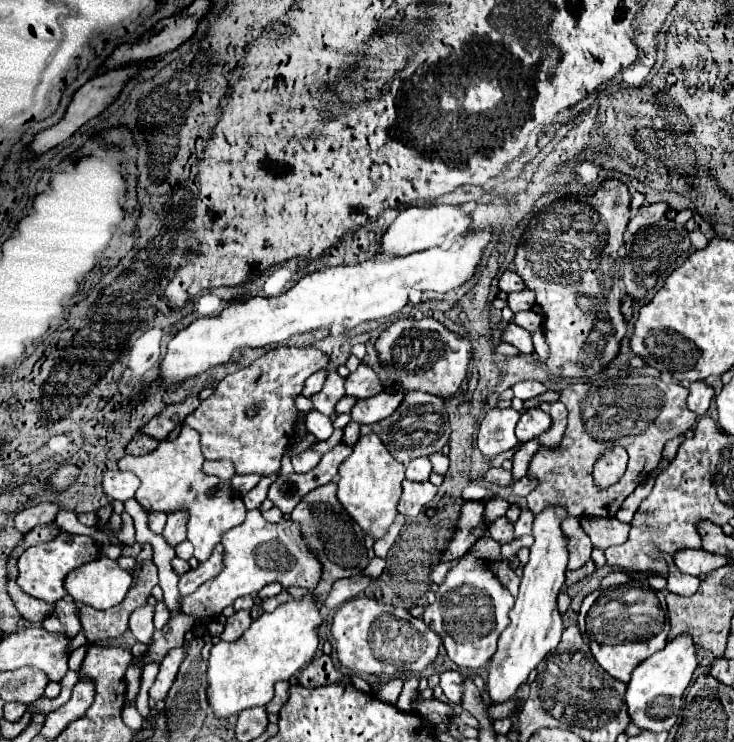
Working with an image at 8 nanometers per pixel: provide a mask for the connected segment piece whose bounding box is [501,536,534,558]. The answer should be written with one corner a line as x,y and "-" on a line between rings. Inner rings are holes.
524,536
524,538
515,539
510,543
501,546
501,555
505,558
509,558
516,555
522,546
530,548
530,544
532,544
532,542
534,542
534,538
532,538
532,536

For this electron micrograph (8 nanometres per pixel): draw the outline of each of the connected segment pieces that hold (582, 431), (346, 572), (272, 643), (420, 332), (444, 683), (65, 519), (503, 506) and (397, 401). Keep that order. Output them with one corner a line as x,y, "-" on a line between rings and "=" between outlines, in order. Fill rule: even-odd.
596,376
592,380
576,382
576,384
566,386
560,392
560,402
568,408
568,428
566,428
566,434
562,438
560,448
556,448
556,450
540,448
534,454
534,458
530,462
530,468
528,468
528,476
538,478
540,484
538,484
536,490
532,490
528,494
528,506
536,508
536,514
540,514
550,504
560,504
560,506
568,508
570,516
578,518
582,516
614,516
618,512
620,504
656,468
664,444
668,440
680,436
680,434
684,434
686,430
690,430
692,424
696,422
696,416
686,406
686,398
688,398
688,390
686,388
682,388
678,384
670,384
670,382
658,380
658,378
656,378
656,386
646,386
646,388
626,386
626,384
614,382
608,376
-
612,446
626,448
626,452
630,456
628,468
626,468
624,476
616,484
612,484
612,486
608,486
604,490
598,490
594,480
592,480
592,468
594,468
596,458
606,448
612,448
=
334,482
324,484
316,490
308,492
298,502
298,506
292,510
290,520
298,524
300,534
304,538
304,544
322,564
322,578
314,590
316,596
326,598
336,580
356,576
368,566
368,554
364,548
364,532
362,532
362,528
358,528
358,524
352,520
352,516
338,502
=
312,592
302,596
302,600
288,600
286,604
280,604
274,612
262,614
258,620
252,622
252,626
242,634
236,642
218,642
210,650
208,660
208,702
218,718
228,718
232,714
238,714
252,706
266,706
274,696
274,684
278,680
288,680
294,676
302,666
306,666
316,650
318,650
318,628
324,622
322,616
324,602
314,598
=
406,318
394,322
378,336
376,352
390,380
398,388
422,390
438,394
446,400
458,392
462,380
466,378
466,368
472,356
472,344
470,340
452,334
444,324
434,318
=
450,670
440,674
440,686
452,704
462,704
462,684
464,684
464,678
460,672
=
58,512
58,516
56,516
54,522
56,522
56,526
58,526
60,530
64,530
64,532
86,534
86,530
90,530
88,526
84,526
84,524
78,522
78,518
74,516
74,512
=
492,496
490,500
484,502
484,526
488,526
490,522
494,522
496,518
504,516
510,507
510,502
500,498
500,496
=
382,392
372,398
358,400
352,408
352,420
360,422
360,424
380,422
382,418
388,418
402,404
402,396
404,396
404,392
396,392
396,394

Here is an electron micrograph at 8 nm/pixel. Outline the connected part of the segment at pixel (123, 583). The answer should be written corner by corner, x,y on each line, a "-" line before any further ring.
106,556
72,570
66,578
68,594
78,604
86,604
96,610
108,610
120,604
130,586
132,574

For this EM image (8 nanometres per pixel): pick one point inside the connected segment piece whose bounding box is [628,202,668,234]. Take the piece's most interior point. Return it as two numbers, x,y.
645,216

